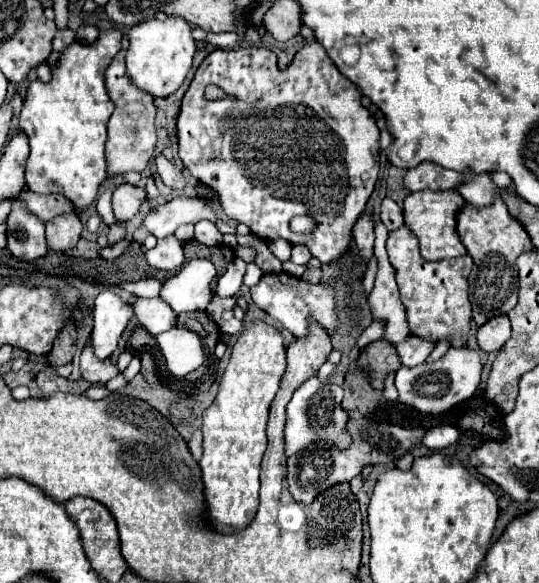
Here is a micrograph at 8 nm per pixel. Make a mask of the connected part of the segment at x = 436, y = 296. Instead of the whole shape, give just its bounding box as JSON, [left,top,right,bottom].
[387,225,473,347]

